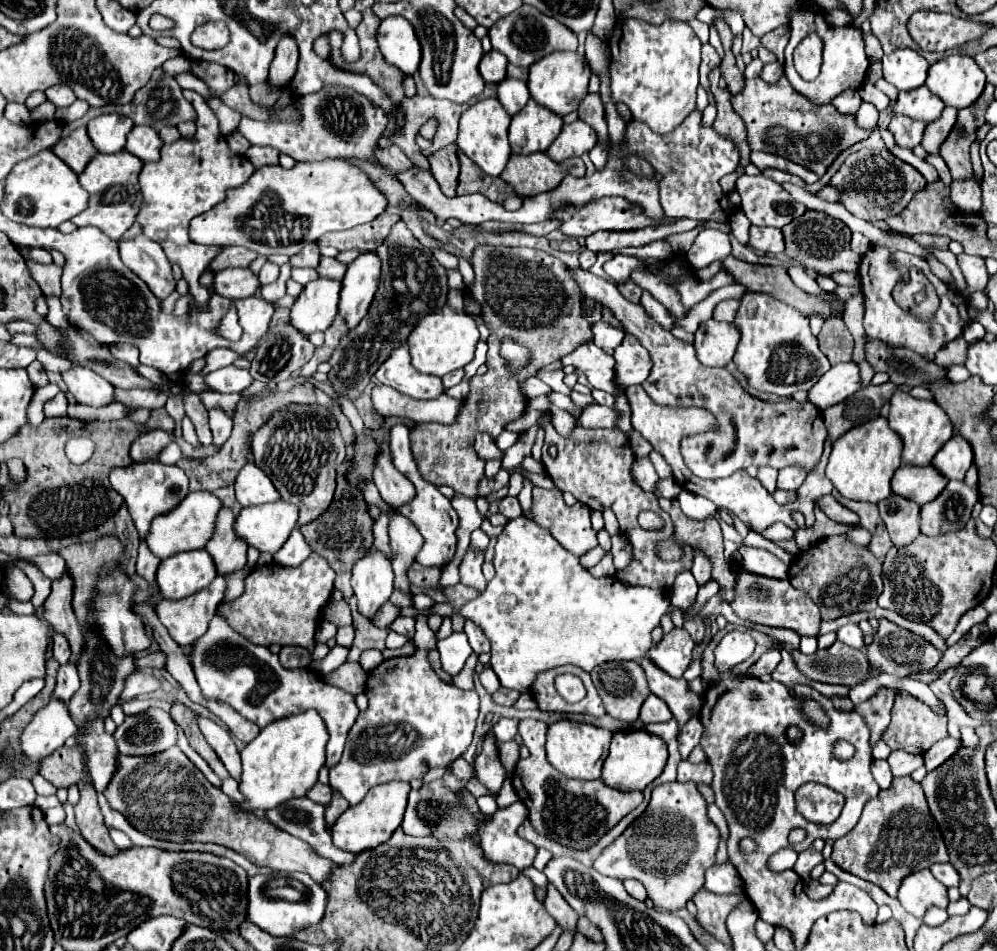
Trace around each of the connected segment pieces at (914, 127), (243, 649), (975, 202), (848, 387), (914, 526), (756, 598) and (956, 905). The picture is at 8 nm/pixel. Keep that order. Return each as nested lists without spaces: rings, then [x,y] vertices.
[[[893,116],[891,124],[889,124],[889,130],[893,132],[895,140],[899,146],[905,146],[905,148],[915,148],[921,144],[921,138],[923,138],[923,130],[927,128],[929,124],[927,122],[915,122],[913,118],[907,118],[907,116]]]
[[[215,614],[207,634],[199,638],[191,646],[191,666],[195,678],[203,690],[205,698],[213,698],[229,704],[241,716],[255,722],[259,728],[265,728],[269,722],[279,718],[287,718],[291,714],[301,714],[309,708],[317,710],[329,728],[329,744],[327,744],[327,768],[333,768],[343,752],[343,744],[347,732],[355,724],[359,708],[355,704],[355,696],[325,684],[319,674],[307,668],[285,670],[279,664],[277,654],[273,654],[267,646],[251,644],[239,632],[235,632],[221,614]]]
[[[975,176],[951,182],[951,200],[965,214],[977,214],[981,200],[981,180]]]
[[[855,362],[835,364],[809,390],[809,402],[813,402],[819,410],[825,410],[853,396],[857,390],[861,390],[859,366],[855,366]]]
[[[891,494],[883,502],[879,502],[881,518],[895,546],[905,546],[921,534],[919,532],[919,510],[921,510],[919,504],[899,494]]]
[[[745,570],[739,572],[739,580],[735,586],[735,600],[731,602],[731,608],[735,614],[743,620],[749,620],[753,624],[765,624],[775,628],[791,628],[799,636],[817,636],[819,634],[819,608],[815,602],[803,592],[789,584],[789,580],[773,580],[765,576],[755,576]]]
[[[961,898],[959,902],[949,902],[949,906],[947,906],[947,914],[949,916],[963,916],[963,914],[967,914],[969,912],[969,902],[965,900],[965,898]]]

